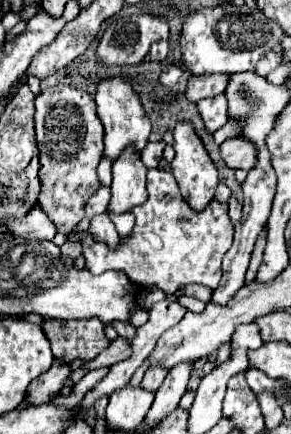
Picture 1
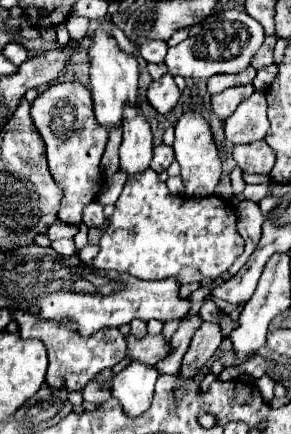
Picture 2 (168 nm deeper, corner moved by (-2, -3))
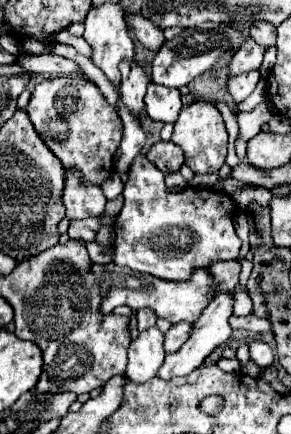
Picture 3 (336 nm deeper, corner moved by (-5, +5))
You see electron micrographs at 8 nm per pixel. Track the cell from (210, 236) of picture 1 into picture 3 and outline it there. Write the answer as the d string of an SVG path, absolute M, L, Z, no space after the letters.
M144 154L136 156L124 186L124 208L114 222L114 262L138 272L152 274L162 280L186 280L194 268L208 268L220 260L236 260L240 252L240 238L234 230L234 200L216 188L188 186L180 192L170 192L164 184L164 172L160 172Z

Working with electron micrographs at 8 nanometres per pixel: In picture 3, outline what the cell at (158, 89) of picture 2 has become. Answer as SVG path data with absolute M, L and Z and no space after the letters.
M150 82L148 92L144 96L144 104L146 104L146 112L152 120L174 122L180 114L180 108L182 108L180 90Z

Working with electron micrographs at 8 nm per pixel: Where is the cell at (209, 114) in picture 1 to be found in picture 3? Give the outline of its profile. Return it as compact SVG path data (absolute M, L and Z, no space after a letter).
M246 72L240 76L232 76L228 80L228 92L234 98L234 102L238 104L238 102L246 100L254 92L258 80L260 80L260 72Z

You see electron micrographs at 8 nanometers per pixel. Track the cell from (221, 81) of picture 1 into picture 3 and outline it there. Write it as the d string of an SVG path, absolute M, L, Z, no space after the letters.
M248 38L232 56L228 64L228 76L238 76L246 74L252 70L260 70L262 66L262 56L264 56L264 46L258 46L252 38Z

